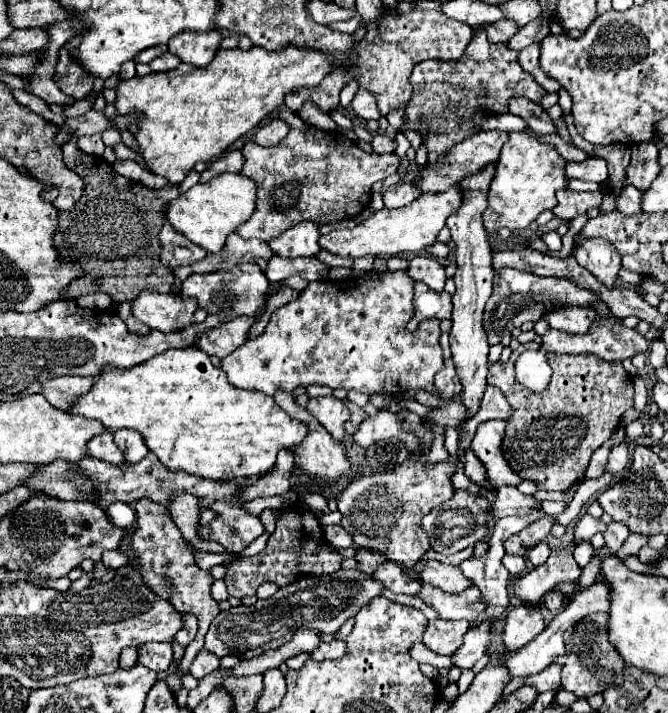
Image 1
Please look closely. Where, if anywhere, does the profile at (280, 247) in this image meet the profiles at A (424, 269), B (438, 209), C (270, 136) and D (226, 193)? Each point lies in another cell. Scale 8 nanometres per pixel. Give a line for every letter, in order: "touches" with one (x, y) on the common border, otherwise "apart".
A: apart
B: touches (318, 243)
C: apart
D: apart

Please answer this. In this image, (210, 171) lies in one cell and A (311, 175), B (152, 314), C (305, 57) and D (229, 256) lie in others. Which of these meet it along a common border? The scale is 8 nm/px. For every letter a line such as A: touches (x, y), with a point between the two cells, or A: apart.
A: touches (244, 161)
B: apart
C: touches (218, 157)
D: apart

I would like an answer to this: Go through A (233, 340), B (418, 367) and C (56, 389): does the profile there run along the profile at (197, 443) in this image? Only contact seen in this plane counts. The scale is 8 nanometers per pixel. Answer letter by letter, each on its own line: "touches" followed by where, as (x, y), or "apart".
A: touches (202, 350)
B: touches (243, 388)
C: touches (81, 394)

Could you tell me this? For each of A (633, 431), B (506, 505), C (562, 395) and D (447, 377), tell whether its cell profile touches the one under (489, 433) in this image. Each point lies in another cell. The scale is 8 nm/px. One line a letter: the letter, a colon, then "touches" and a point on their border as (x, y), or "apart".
A: apart
B: touches (506, 484)
C: touches (504, 455)
D: apart

